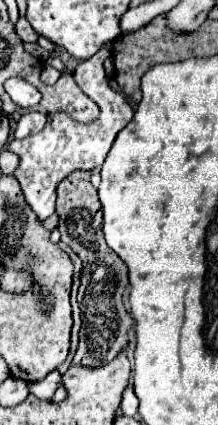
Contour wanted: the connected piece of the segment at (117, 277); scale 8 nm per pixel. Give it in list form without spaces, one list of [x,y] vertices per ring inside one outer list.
[[[75,170],[63,178],[57,186],[57,214],[59,214],[59,232],[61,242],[65,242],[77,256],[83,260],[81,288],[79,288],[79,306],[81,306],[81,334],[79,348],[73,362],[85,366],[101,366],[113,360],[127,346],[127,330],[133,326],[133,320],[123,304],[123,292],[129,284],[129,272],[125,262],[107,246],[101,230],[103,212],[97,198],[97,190],[89,182],[89,170]]]

